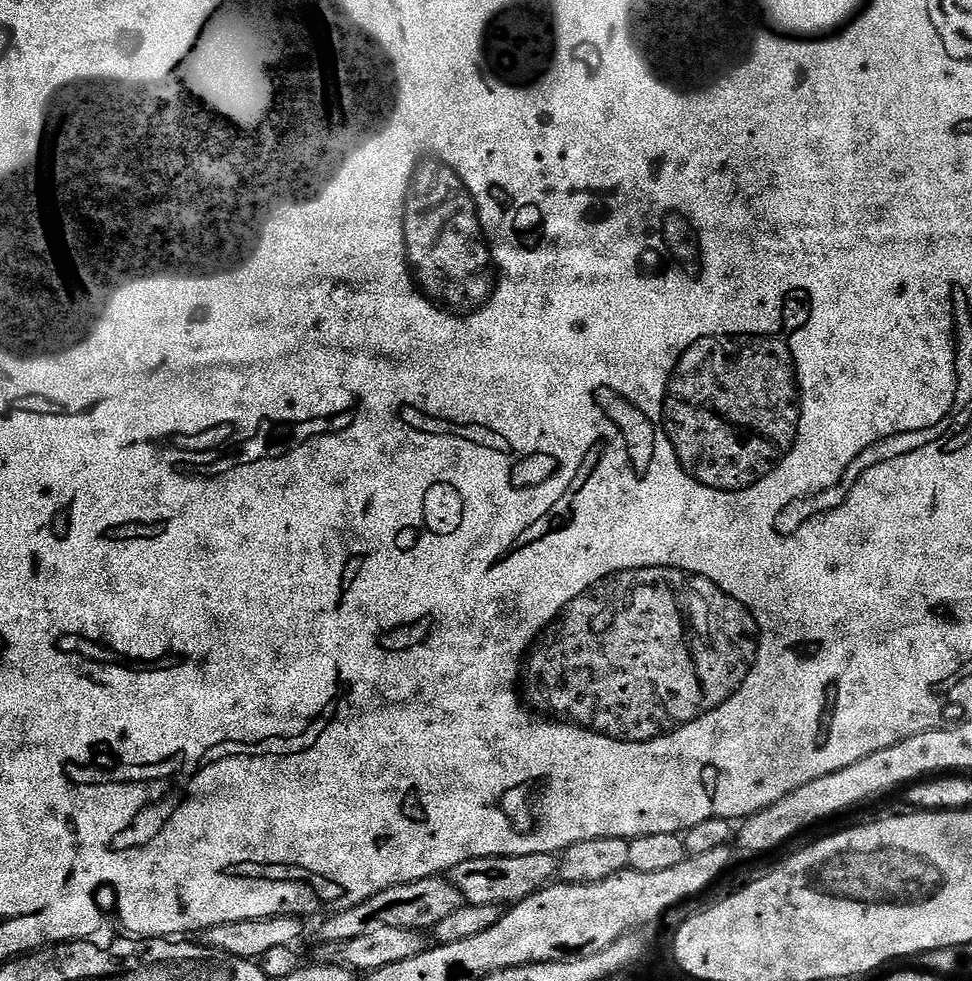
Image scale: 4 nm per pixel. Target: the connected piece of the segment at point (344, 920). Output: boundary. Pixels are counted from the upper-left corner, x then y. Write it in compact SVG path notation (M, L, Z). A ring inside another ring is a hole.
M431 876L414 883L390 887L389 890L376 894L374 898L367 899L360 906L351 910L342 911L337 915L327 917L321 924L321 939L325 943L334 941L350 941L353 938L365 937L384 927L401 927L416 931L435 929L442 918L449 917L459 908L463 908L466 901L464 895L454 887L446 878Z

